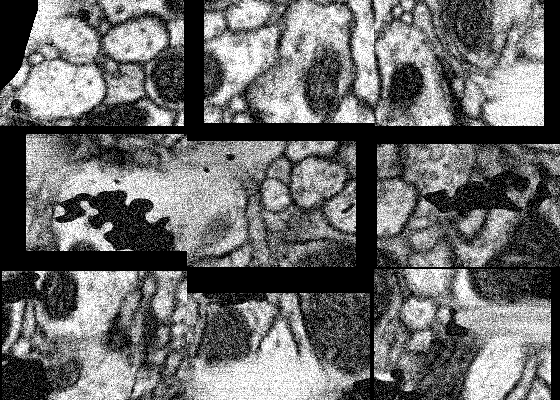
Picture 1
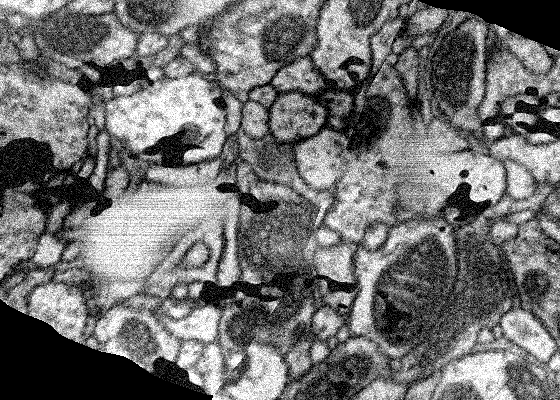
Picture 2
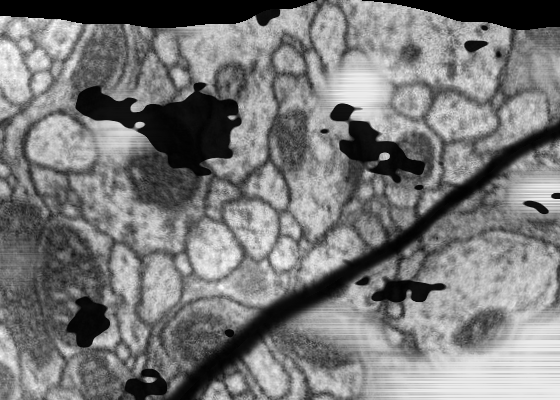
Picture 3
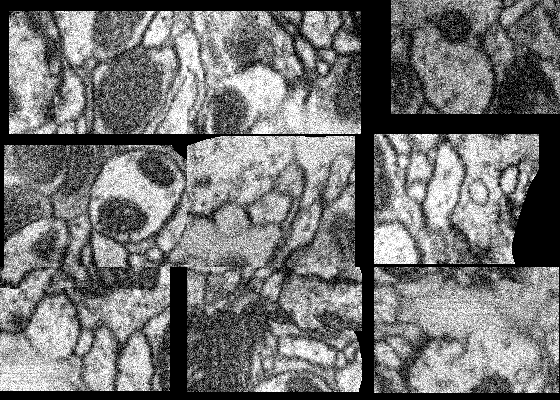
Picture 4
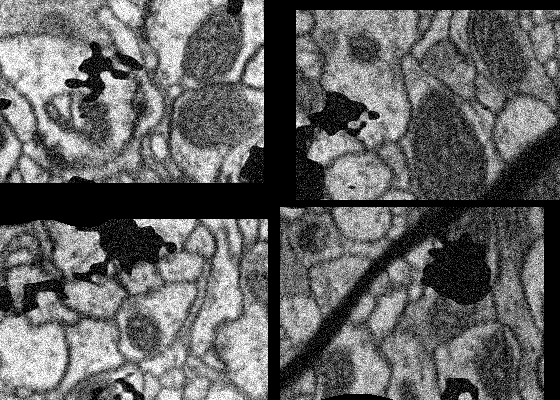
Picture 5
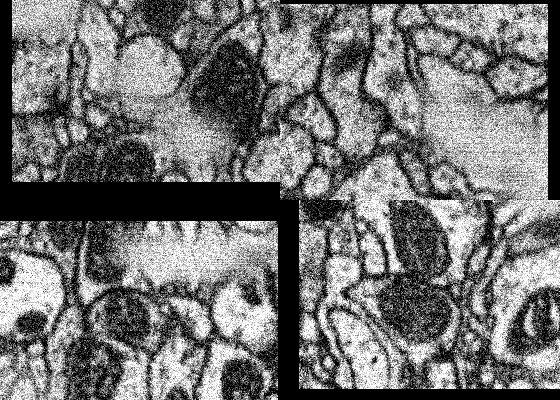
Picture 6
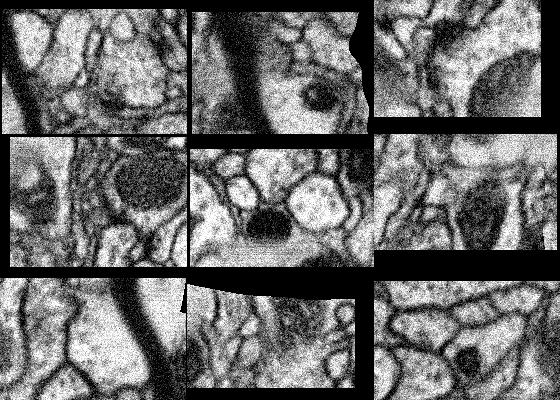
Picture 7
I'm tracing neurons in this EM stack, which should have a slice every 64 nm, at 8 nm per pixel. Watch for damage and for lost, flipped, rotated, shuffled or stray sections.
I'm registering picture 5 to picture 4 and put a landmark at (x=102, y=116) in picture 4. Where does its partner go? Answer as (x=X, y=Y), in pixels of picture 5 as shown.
(x=183, y=133)

